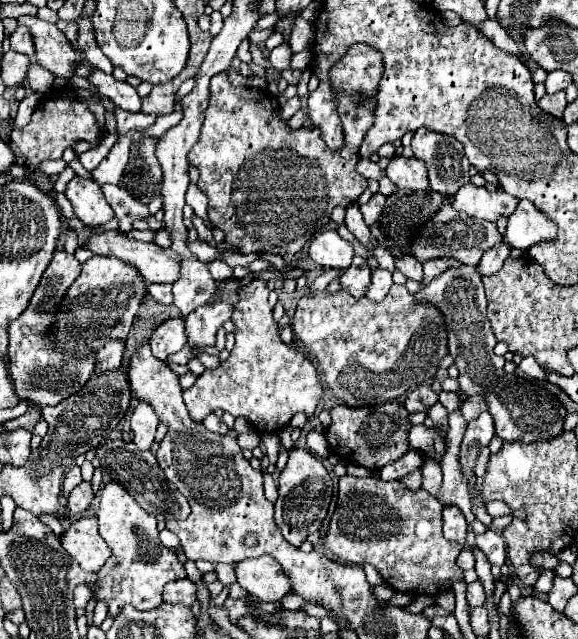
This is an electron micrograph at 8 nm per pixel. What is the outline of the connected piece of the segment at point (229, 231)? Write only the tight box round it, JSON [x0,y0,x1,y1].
[188,43,382,257]

